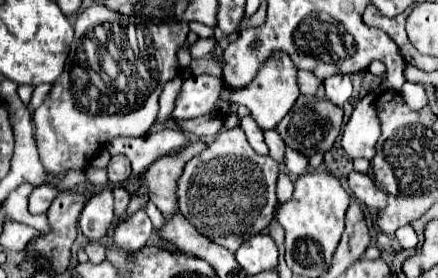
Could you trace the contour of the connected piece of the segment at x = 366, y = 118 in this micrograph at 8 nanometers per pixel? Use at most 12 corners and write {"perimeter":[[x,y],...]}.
{"perimeter":[[376,95],[360,99],[342,131],[352,159],[374,157]]}

